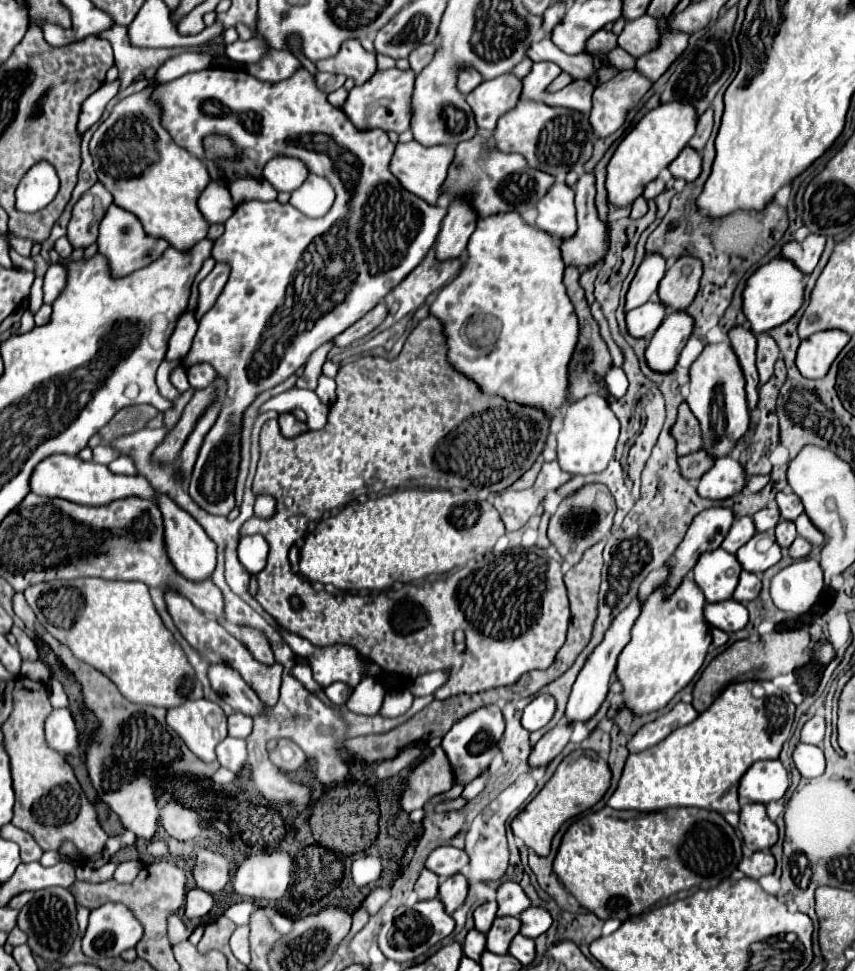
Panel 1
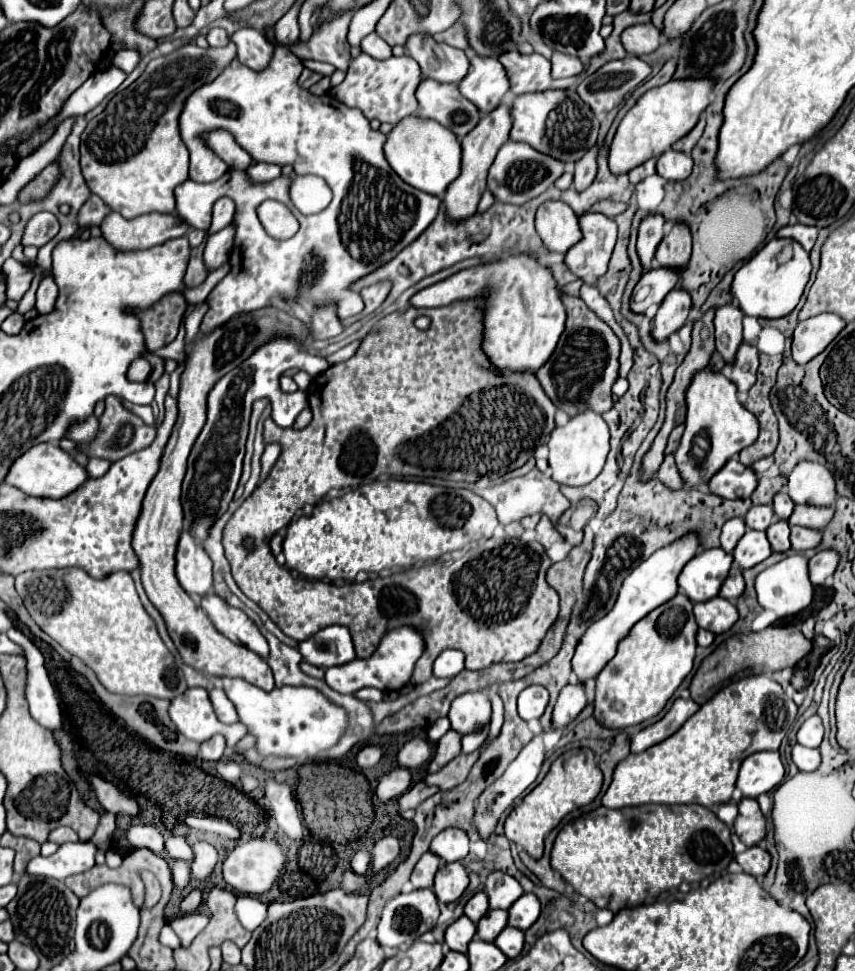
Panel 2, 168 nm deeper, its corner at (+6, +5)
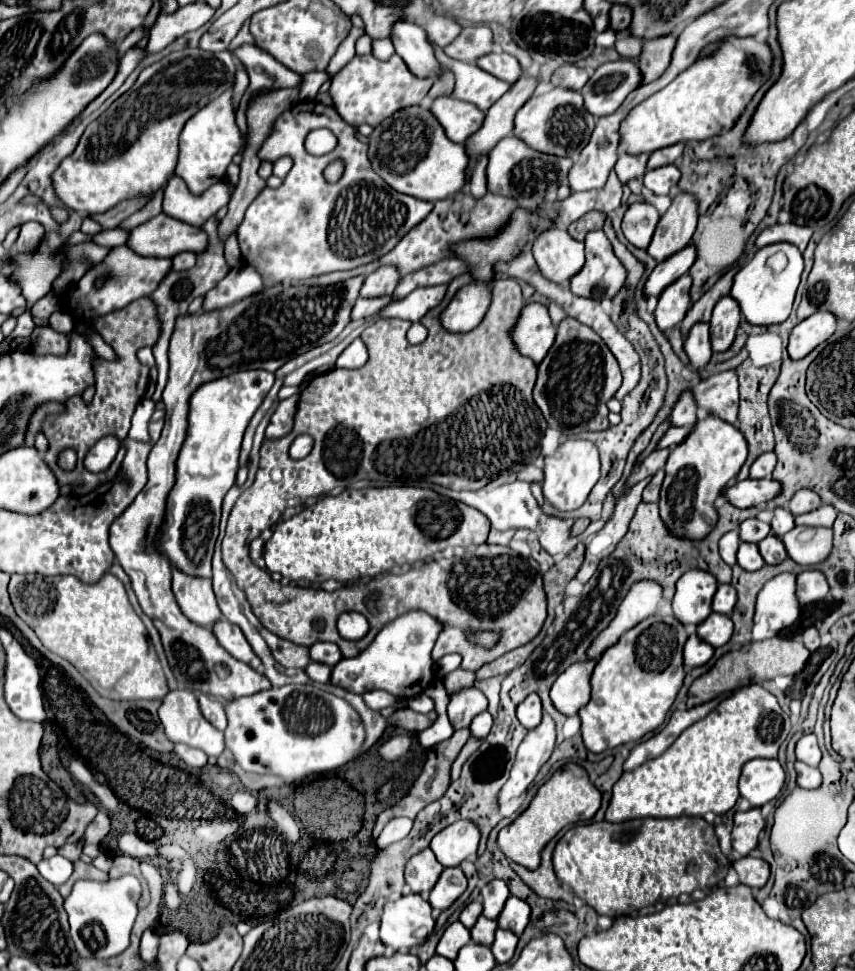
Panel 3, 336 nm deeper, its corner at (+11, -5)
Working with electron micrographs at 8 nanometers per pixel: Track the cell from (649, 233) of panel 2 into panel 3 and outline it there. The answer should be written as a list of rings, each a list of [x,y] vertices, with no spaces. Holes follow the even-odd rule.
[[[633,202],[623,216],[621,230],[633,246],[645,250],[651,242],[651,236],[653,236],[657,222],[659,222],[659,212],[655,210],[653,204]]]

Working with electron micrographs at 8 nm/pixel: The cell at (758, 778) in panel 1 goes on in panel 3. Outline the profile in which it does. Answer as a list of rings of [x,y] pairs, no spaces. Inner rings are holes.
[[[749,760],[743,766],[739,792],[751,802],[751,806],[763,806],[775,800],[785,784],[785,770],[779,760]]]

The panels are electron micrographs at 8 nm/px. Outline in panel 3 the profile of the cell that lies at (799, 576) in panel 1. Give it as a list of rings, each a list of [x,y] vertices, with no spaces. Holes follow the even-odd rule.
[[[785,572],[761,588],[757,596],[757,608],[755,608],[755,622],[761,618],[767,620],[769,630],[779,632],[787,626],[791,626],[799,618],[799,602],[795,596],[795,576]]]

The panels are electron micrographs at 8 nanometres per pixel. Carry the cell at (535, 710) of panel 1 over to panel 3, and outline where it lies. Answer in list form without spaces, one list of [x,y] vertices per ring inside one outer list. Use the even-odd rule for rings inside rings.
[[[529,694],[529,696],[517,706],[517,718],[519,718],[519,722],[521,722],[527,730],[539,726],[541,714],[543,714],[543,710],[541,710],[541,698],[539,698],[537,694]]]

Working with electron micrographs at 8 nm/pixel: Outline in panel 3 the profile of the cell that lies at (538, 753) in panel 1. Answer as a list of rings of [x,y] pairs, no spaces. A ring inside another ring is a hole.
[[[597,660],[575,662],[555,680],[551,688],[551,700],[555,708],[565,716],[575,716],[579,708],[589,702],[589,694],[591,694],[589,680],[595,664]]]

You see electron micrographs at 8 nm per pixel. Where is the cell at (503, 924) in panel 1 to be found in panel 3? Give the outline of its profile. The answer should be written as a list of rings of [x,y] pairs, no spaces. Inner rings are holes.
[[[479,916],[479,920],[471,928],[471,940],[477,942],[477,944],[483,944],[483,946],[491,946],[495,930],[497,930],[497,922],[495,920]]]

